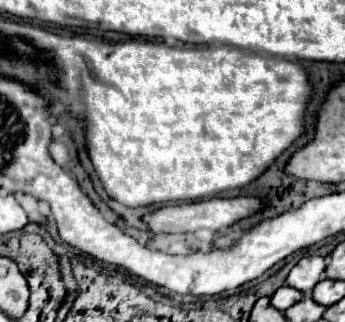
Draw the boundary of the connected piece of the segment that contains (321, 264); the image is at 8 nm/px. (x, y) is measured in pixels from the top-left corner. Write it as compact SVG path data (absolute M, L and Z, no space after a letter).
M303 257L289 273L287 277L287 285L289 287L295 287L303 293L311 293L313 287L321 281L323 277L323 271L325 271L327 263L325 263L325 257Z

